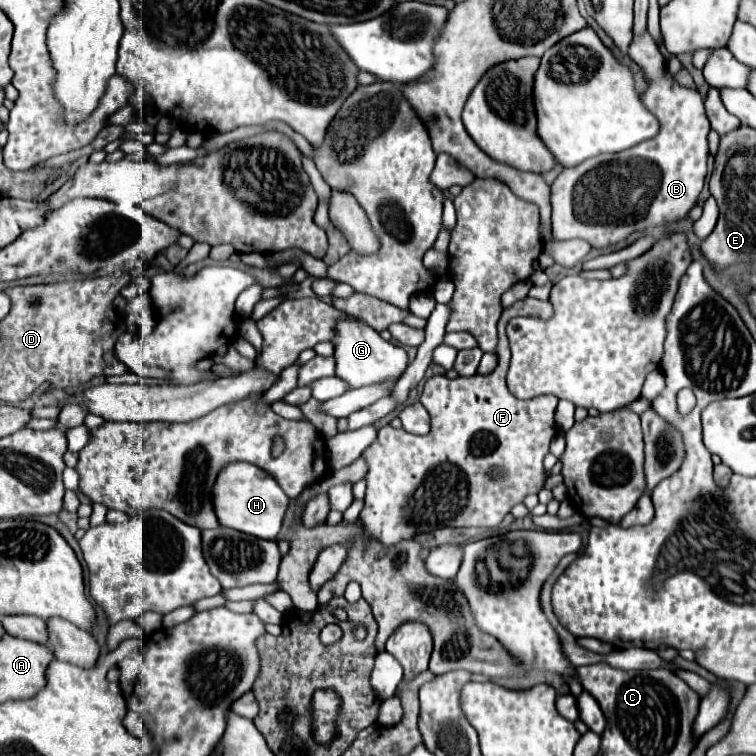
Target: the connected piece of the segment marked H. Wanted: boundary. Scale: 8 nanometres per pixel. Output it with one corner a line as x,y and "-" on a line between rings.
249,462
229,464
227,468
223,468
223,472
219,474
213,486
213,504
221,526
227,526
257,538
265,538
265,540
277,540
283,528
289,502
291,502
289,496
281,492
281,486
277,484
277,480
273,480
273,476
269,476
265,470

